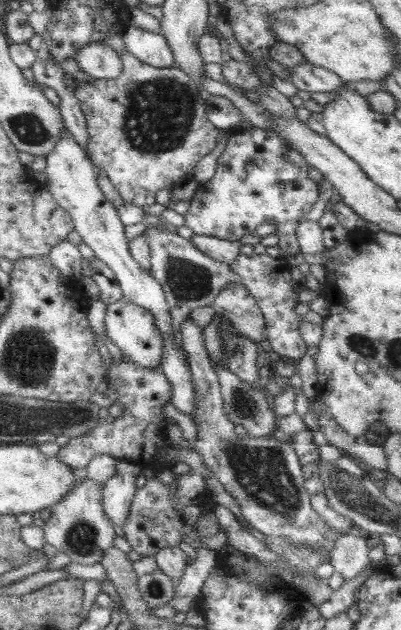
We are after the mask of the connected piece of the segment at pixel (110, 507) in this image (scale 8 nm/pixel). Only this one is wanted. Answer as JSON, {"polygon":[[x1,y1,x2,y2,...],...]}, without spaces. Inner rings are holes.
{"polygon":[[119,459,118,468,117,475,105,485,104,506,112,521,123,528,131,517,139,485,143,483,143,467,135,465,133,461]]}

